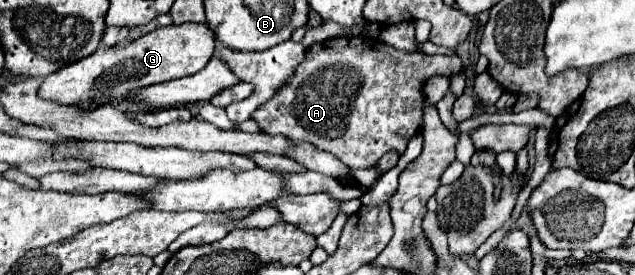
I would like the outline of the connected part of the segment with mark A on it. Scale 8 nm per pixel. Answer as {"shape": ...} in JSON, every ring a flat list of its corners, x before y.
{"shape":[[334,37,322,43,314,43,306,51,304,63,296,67,296,75,276,91,270,103,262,103,252,119,262,133,284,135,294,141,308,141,322,151,336,155,344,165,352,169,372,167,386,151,396,149,404,153,408,141,422,129,422,75,452,75,462,69,458,55,422,55,404,53,378,39,370,37]]}

